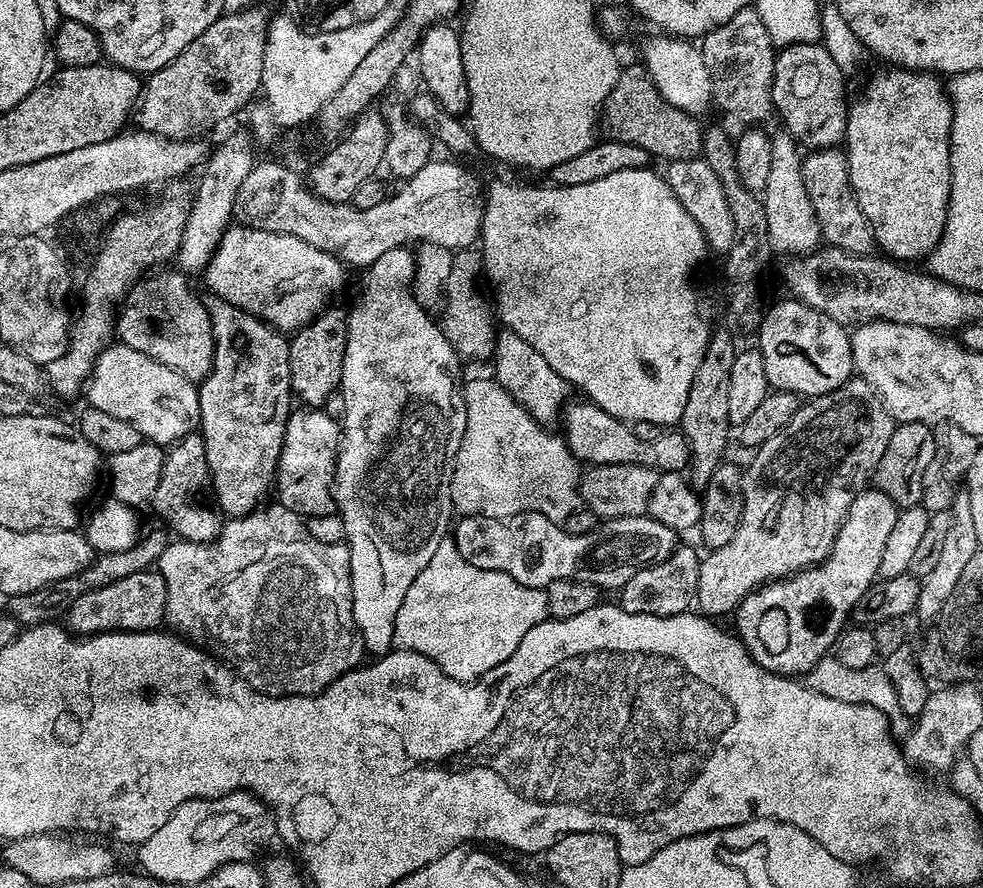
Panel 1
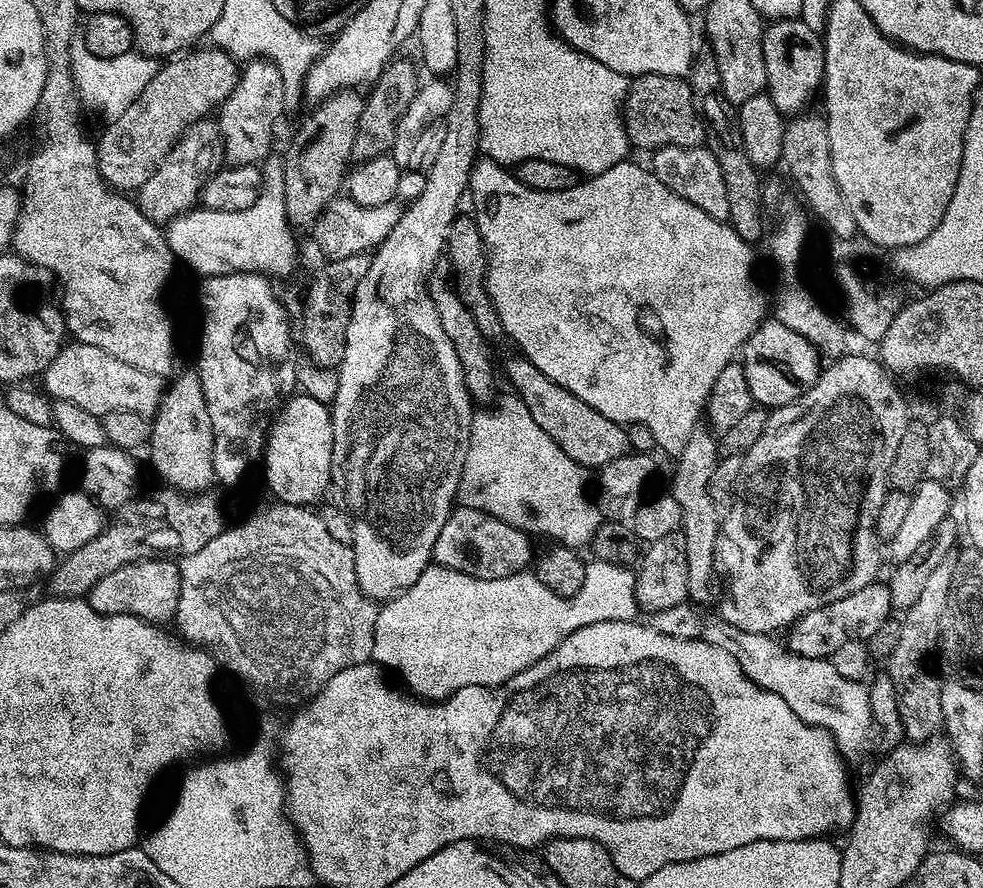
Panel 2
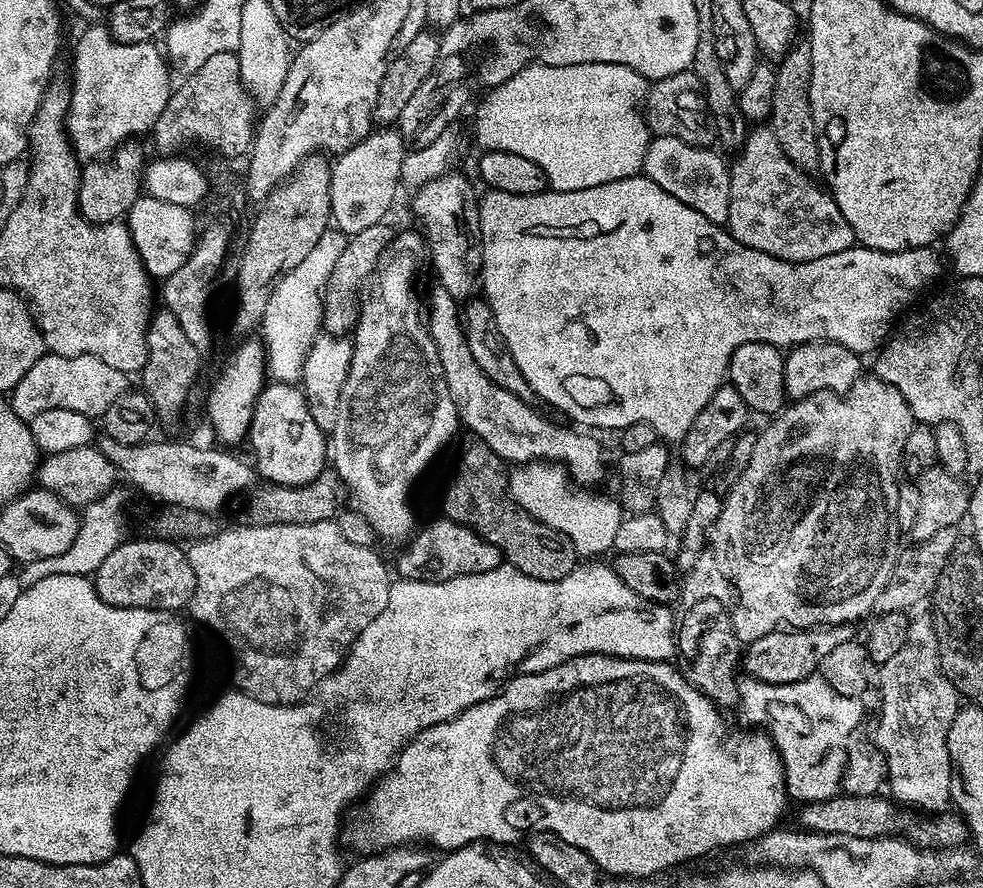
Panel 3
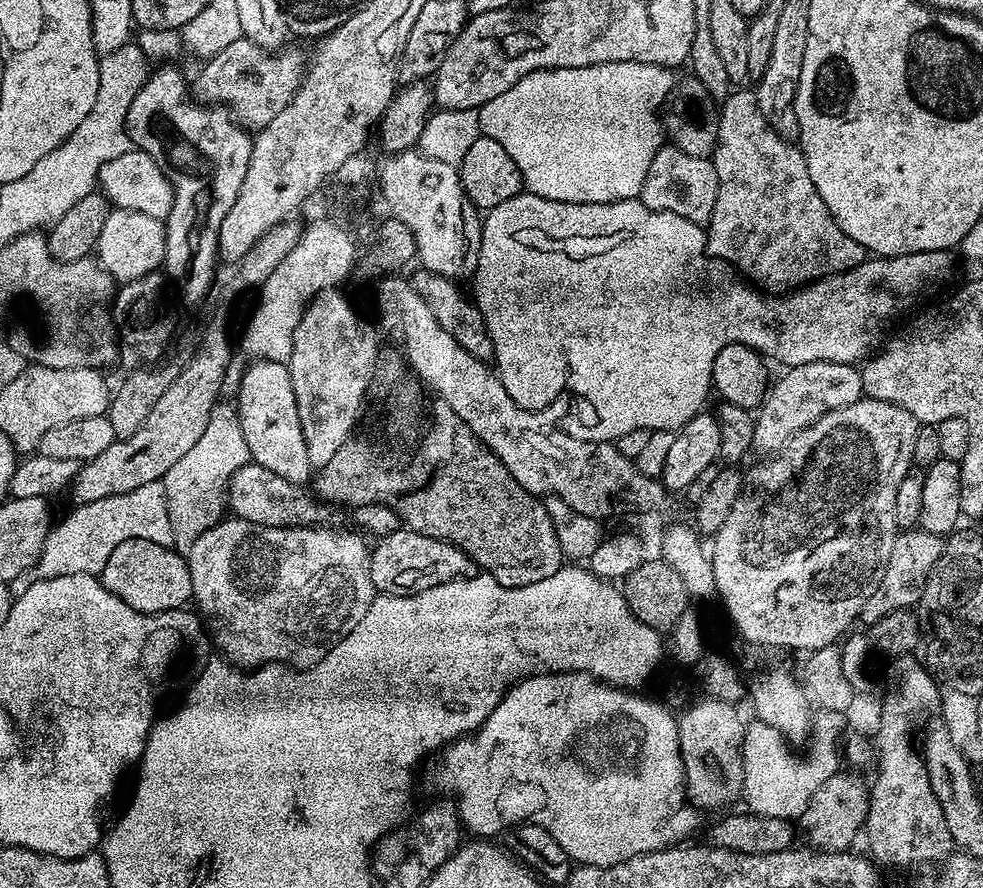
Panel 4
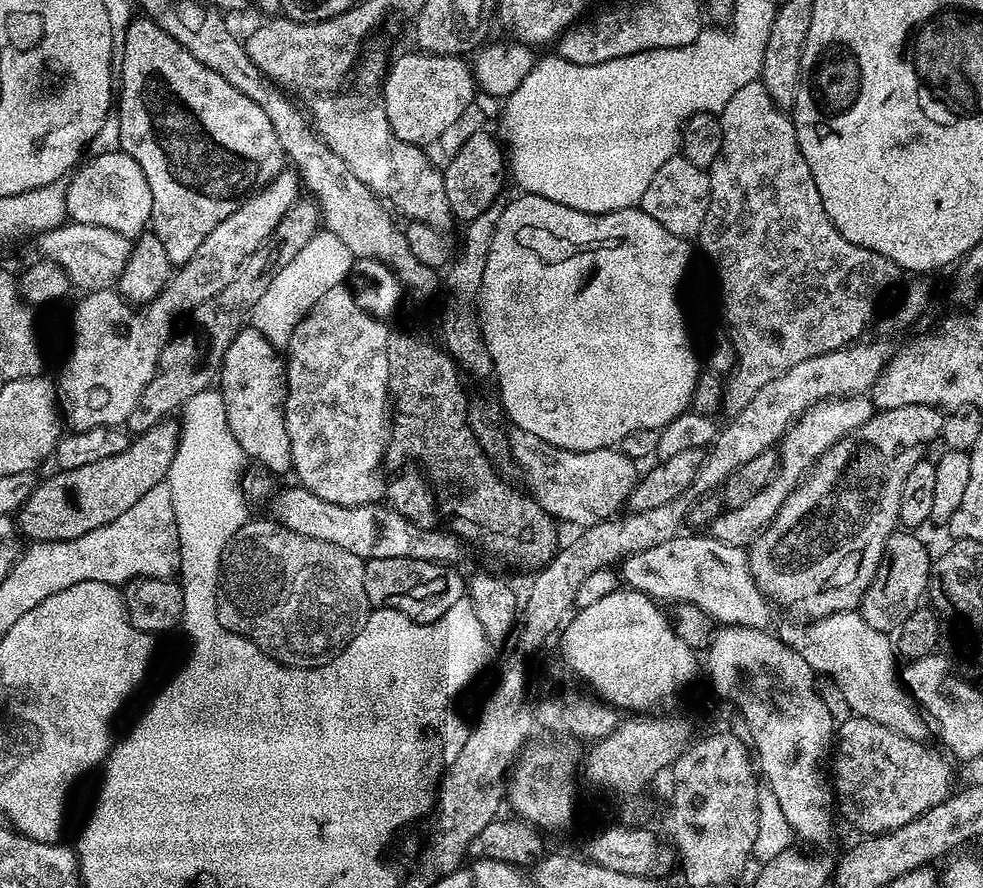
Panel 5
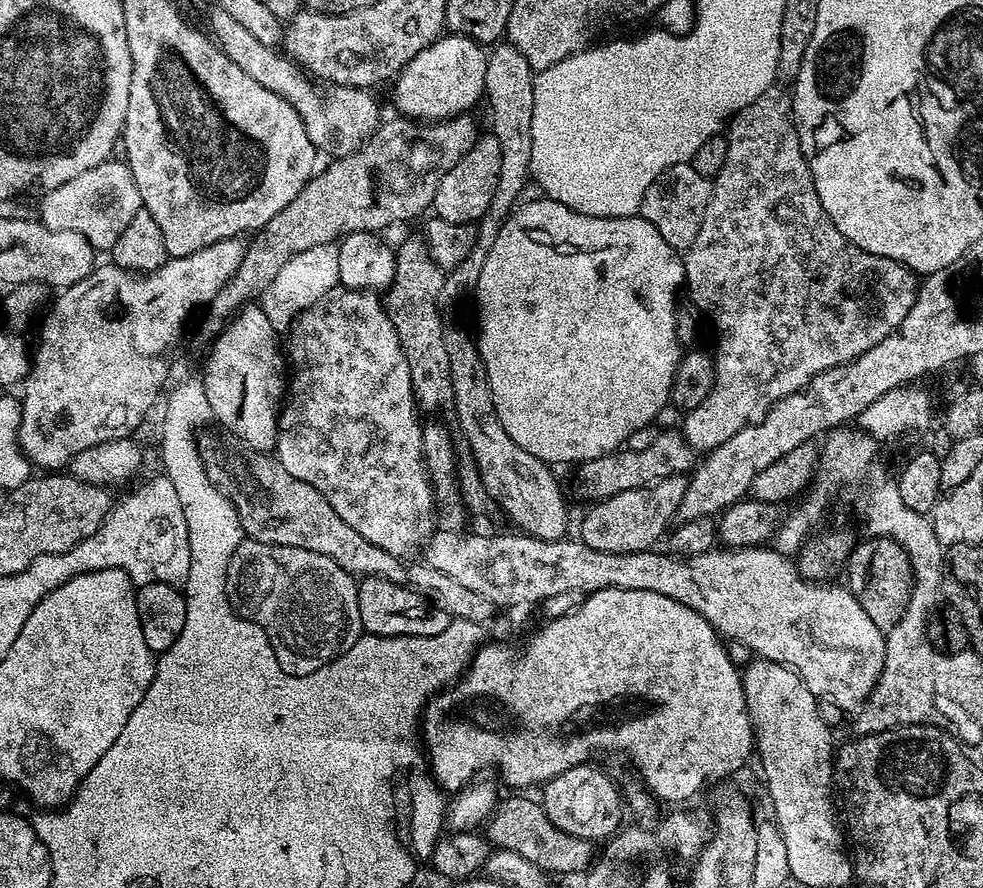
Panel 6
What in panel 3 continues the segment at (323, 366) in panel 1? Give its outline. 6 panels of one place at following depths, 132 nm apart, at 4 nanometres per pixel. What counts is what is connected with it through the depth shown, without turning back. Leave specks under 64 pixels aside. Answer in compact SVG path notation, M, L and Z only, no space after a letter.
M388 222L366 226L366 230L358 230L358 234L348 237L346 250L342 250L342 255L338 258L334 270L330 270L330 278L324 287L323 327L329 333L348 334L355 329L356 320L360 317L362 289L365 287L370 273L379 265L384 253L388 251L388 245L392 243L393 239L394 228L391 228Z

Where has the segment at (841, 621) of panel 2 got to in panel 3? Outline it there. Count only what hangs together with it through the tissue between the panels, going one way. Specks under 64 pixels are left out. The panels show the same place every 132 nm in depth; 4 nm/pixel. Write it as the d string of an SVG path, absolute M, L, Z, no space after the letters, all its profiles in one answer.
M829 624L818 628L777 630L762 634L762 638L747 641L742 652L742 668L747 675L767 684L789 684L805 680L819 669L822 658L842 646L842 642L853 639L852 624Z

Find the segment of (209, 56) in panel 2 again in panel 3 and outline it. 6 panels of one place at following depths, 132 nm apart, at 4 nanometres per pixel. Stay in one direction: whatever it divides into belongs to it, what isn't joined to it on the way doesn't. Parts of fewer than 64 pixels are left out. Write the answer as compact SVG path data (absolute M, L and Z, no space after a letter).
M136 142L120 144L103 158L87 163L80 174L80 192L76 203L80 215L90 224L114 224L127 217L134 202L142 195L142 177L146 157Z

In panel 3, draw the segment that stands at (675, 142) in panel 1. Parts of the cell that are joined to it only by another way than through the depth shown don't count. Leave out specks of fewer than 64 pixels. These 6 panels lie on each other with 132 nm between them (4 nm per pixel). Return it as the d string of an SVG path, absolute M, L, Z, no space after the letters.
M692 71L670 74L655 81L647 89L642 105L644 121L648 123L649 133L653 137L665 136L678 138L696 148L707 148L717 143L716 125L712 122L712 113L704 100L704 90L700 79Z

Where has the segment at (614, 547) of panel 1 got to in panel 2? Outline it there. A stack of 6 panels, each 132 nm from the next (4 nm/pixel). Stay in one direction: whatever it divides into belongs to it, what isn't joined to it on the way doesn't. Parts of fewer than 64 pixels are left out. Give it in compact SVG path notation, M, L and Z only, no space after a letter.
M456 506L446 518L446 526L438 530L432 558L439 567L465 572L474 578L506 578L515 572L525 571L533 563L532 540L533 537L529 533L482 510Z

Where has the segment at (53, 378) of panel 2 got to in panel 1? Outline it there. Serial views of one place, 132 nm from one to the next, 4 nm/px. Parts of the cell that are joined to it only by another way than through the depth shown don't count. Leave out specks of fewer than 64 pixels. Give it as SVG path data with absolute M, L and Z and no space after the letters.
M113 342L98 358L92 379L86 385L87 403L93 408L114 414L130 422L145 441L171 446L183 436L191 436L200 427L200 389L178 370L134 350Z

